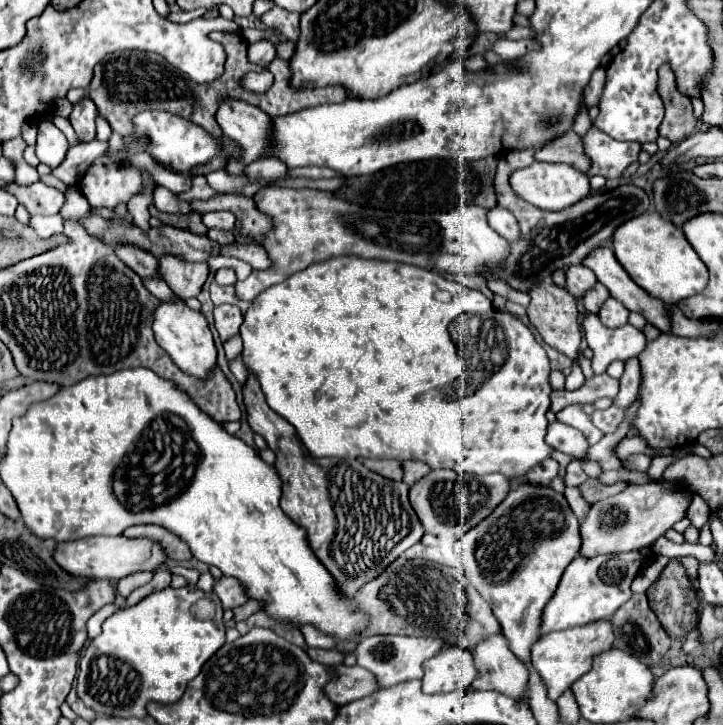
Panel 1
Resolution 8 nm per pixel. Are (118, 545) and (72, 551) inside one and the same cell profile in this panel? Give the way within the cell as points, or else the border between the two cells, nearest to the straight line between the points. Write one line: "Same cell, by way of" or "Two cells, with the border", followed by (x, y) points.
Same cell, by way of (95, 551)

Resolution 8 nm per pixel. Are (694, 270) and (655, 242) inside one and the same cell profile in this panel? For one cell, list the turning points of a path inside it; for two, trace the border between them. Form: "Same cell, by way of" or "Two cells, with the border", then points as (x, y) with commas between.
Same cell, by way of (672, 259)

